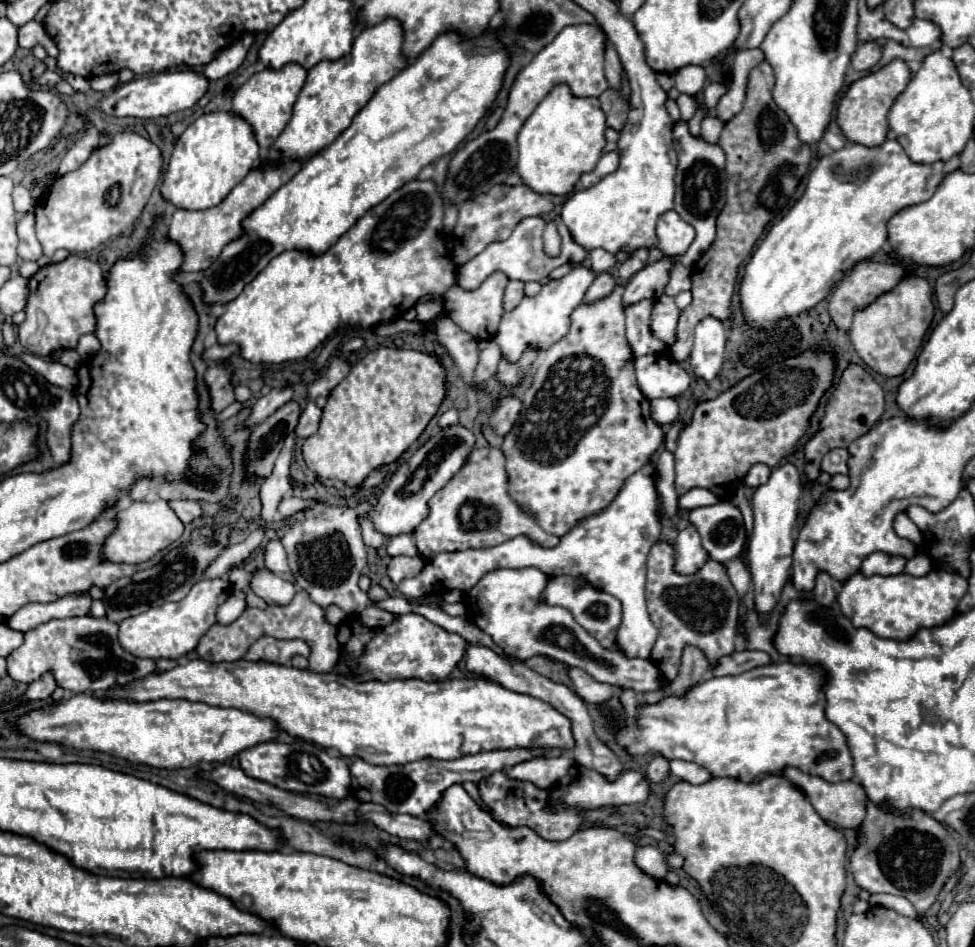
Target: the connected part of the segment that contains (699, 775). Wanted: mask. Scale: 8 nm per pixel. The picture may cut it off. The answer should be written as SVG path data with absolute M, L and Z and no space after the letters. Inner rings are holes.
M670 761L670 771L678 779L684 779L692 785L700 785L700 783L706 783L708 779L712 779L712 775L706 769L694 765L694 763L686 763L686 761Z

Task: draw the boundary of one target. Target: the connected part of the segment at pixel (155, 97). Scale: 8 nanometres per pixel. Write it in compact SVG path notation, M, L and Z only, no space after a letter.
M172 71L172 73L156 73L132 79L120 87L116 87L112 93L104 95L98 103L98 111L114 117L164 117L174 111L184 111L192 107L208 89L208 79L202 77L202 73L196 71Z

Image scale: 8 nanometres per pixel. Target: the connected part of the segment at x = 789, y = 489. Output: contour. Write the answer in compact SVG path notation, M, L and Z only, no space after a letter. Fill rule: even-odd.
M786 461L772 469L770 479L754 491L752 511L754 511L754 531L748 543L748 561L754 581L754 605L762 617L766 617L776 605L784 583L790 579L792 565L792 527L798 515L798 499L802 493L800 473L794 463Z

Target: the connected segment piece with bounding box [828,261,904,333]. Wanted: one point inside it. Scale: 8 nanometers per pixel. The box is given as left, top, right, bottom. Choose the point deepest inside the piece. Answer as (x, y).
(865, 282)

